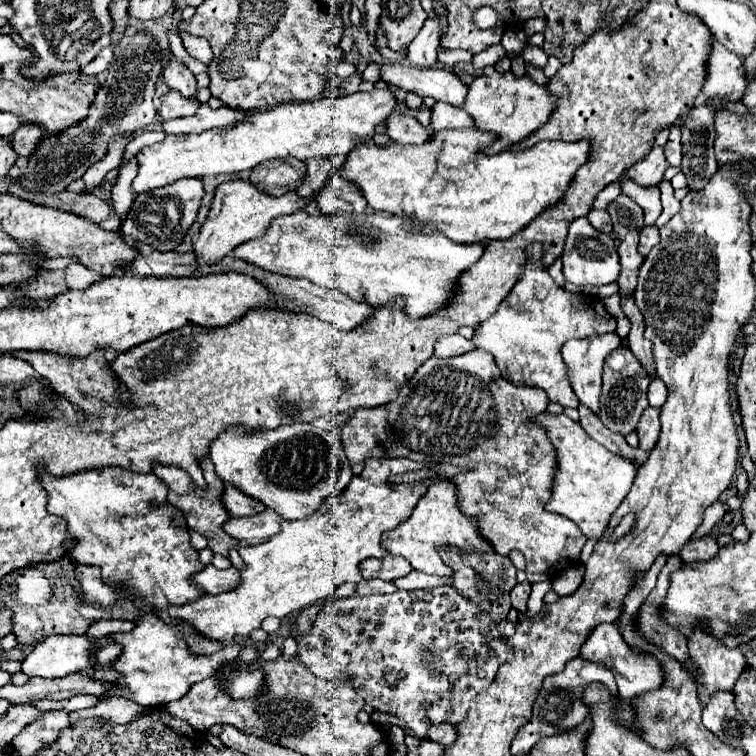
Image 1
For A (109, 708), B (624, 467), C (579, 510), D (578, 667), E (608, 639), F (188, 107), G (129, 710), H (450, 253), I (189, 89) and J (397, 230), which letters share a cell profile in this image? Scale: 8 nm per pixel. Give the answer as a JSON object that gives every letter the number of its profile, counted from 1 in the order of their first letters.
{"A":1,"B":2,"C":2,"D":3,"E":4,"F":5,"G":1,"H":6,"I":7,"J":6}

